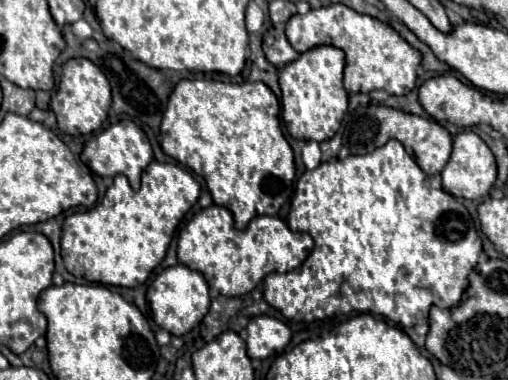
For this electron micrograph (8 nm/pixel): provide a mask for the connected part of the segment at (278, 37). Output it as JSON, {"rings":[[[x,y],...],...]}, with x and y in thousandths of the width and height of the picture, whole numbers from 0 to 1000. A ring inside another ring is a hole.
{"rings":[[[528,76],[520,92],[520,113],[516,129],[524,139],[524,155],[539,171],[539,176],[559,176],[563,166],[575,166],[591,150],[591,139],[571,118],[571,108],[563,103],[555,76]]]}

